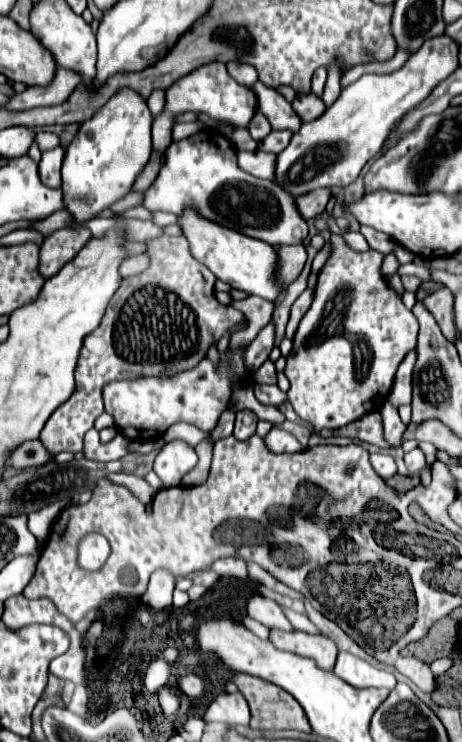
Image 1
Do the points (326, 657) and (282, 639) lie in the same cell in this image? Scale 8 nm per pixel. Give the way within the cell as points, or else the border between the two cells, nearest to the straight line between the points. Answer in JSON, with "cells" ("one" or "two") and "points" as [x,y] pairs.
{"cells":"one","points":[[293,640]]}

